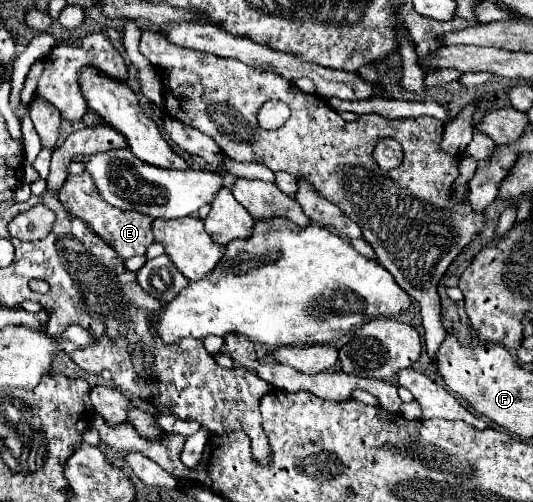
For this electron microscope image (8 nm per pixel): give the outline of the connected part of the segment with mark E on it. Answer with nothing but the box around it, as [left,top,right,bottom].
[61,173,153,259]

